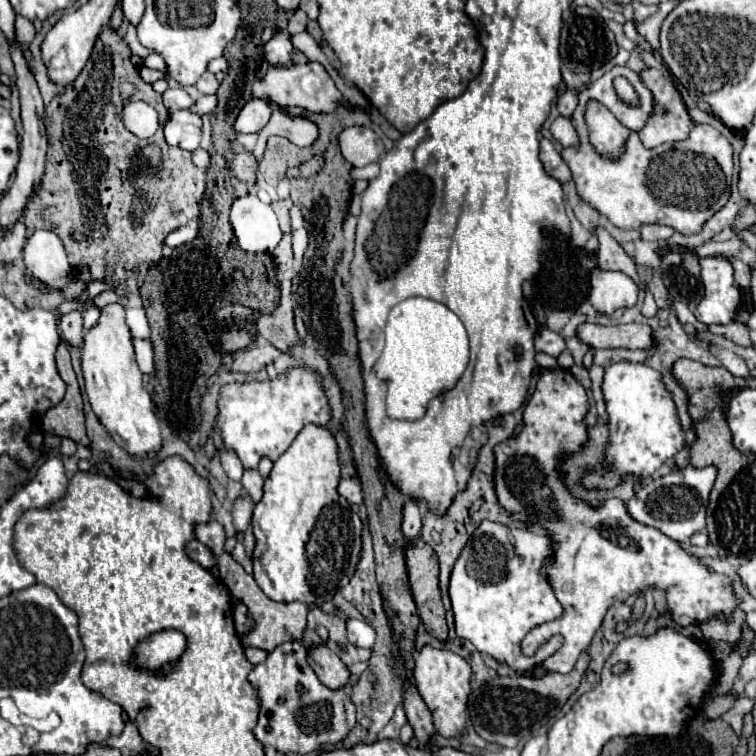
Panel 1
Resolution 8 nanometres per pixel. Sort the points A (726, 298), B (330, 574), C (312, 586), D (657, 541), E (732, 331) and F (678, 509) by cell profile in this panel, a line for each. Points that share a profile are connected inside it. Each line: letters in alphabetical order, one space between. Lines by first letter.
A
B C
D
E
F

